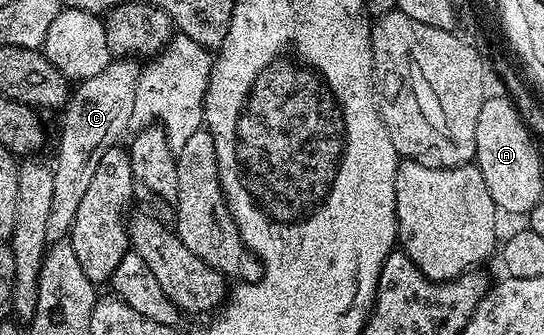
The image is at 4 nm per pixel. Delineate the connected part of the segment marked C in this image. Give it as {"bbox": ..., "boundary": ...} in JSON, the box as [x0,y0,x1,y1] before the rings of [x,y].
{"bbox":[47,60,140,243],"boundary":[[[111,60],[104,68],[104,72],[96,72],[88,80],[77,83],[73,87],[70,101],[61,111],[62,131],[58,134],[58,155],[52,161],[52,209],[48,215],[47,243],[61,242],[69,235],[72,228],[72,220],[76,220],[76,211],[80,208],[80,199],[88,188],[88,183],[96,173],[100,160],[108,148],[119,145],[121,136],[125,130],[131,129],[132,108],[136,104],[136,84],[140,73],[139,63],[134,60]]]}

